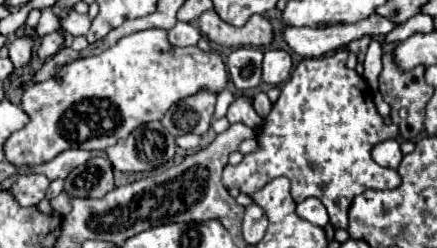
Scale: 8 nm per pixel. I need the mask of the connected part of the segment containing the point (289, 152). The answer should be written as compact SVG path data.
M340 49L324 57L300 61L300 65L292 71L290 79L282 85L282 93L278 101L274 103L270 115L264 119L264 125L258 131L258 149L254 153L244 155L240 165L236 167L228 165L224 169L222 183L228 189L236 187L242 193L250 195L276 177L288 177L292 183L294 201L318 197L326 205L330 223L336 229L348 227L350 201L354 201L358 193L364 193L366 189L398 189L398 185L402 183L402 179L398 177L398 171L380 167L372 159L372 149L382 141L396 139L400 129L394 123L390 125L384 123L382 115L376 111L376 105L372 101L372 95L364 77L348 69L346 59L348 59L348 51Z

